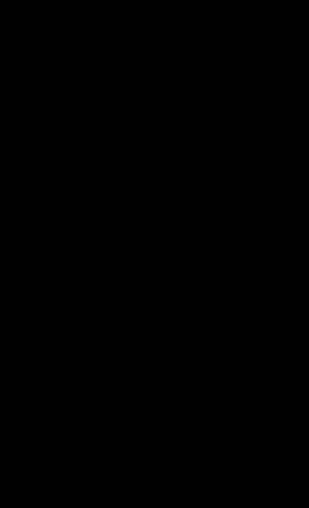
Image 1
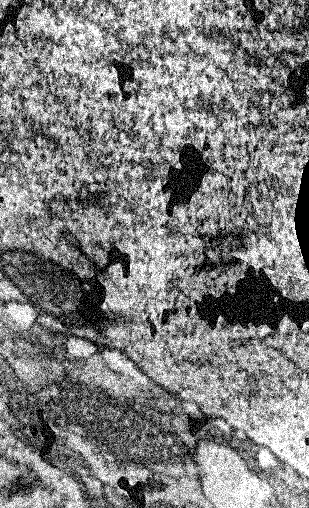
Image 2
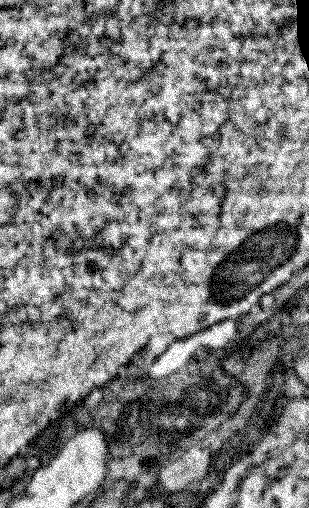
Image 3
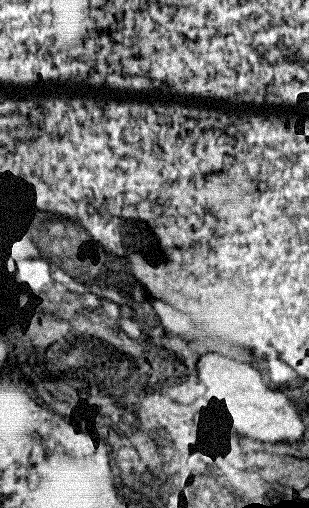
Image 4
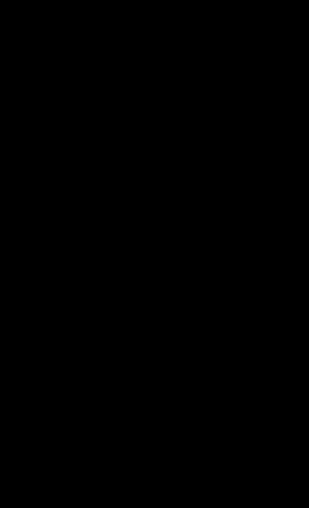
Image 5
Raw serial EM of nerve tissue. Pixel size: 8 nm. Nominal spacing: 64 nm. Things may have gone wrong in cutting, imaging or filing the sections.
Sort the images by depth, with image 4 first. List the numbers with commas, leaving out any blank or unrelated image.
4, 2, 3

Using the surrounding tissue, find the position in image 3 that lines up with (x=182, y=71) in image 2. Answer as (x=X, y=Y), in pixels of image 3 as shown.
(x=64, y=67)

